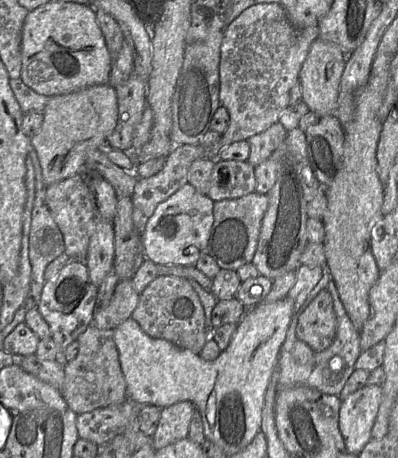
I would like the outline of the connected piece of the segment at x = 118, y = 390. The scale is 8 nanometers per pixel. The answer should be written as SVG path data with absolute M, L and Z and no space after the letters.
M91 323L81 333L77 342L76 357L64 363L64 383L61 394L69 408L77 415L91 412L97 408L117 405L127 398L126 382L121 370L118 350L114 341L114 330L102 330Z

